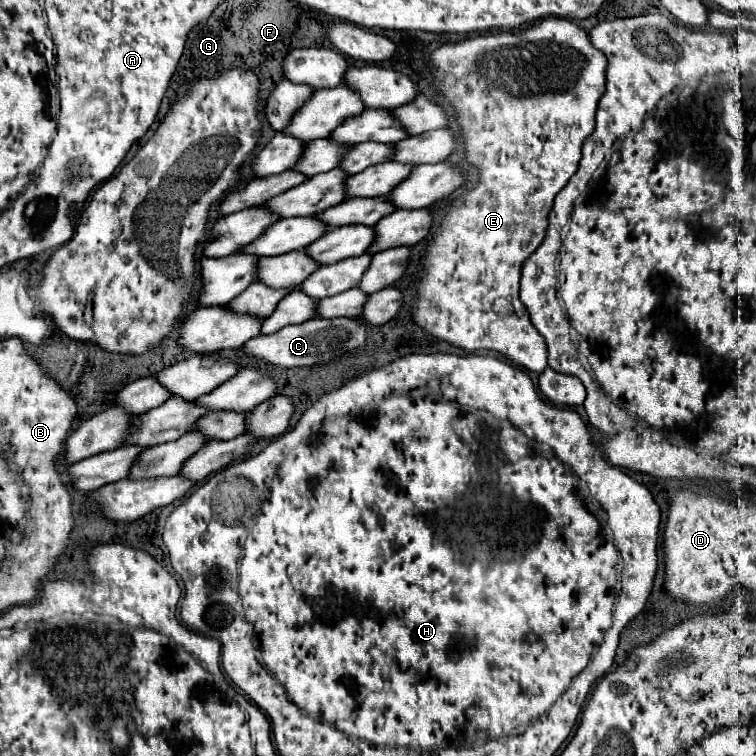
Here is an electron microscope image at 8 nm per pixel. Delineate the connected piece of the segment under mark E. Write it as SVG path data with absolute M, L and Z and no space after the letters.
M546 17L540 23L520 31L520 33L496 33L496 35L478 35L460 43L448 43L442 45L432 53L432 63L436 67L436 87L450 99L452 107L458 111L458 123L464 133L466 141L466 153L468 161L480 169L480 183L476 189L470 189L464 193L464 197L456 199L446 213L446 219L442 221L434 243L428 247L426 259L424 259L424 273L420 275L420 283L416 285L418 289L418 301L414 305L414 321L430 335L448 341L456 347L462 347L466 351L478 351L478 349L488 349L504 355L508 361L514 365L532 371L532 373L542 373L548 363L546 363L546 343L544 337L536 331L532 325L528 311L522 307L518 299L518 287L520 287L520 277L522 277L522 263L540 247L540 243L546 237L546 227L548 227L548 211L552 211L554 197L558 191L568 183L568 179L576 173L578 163L580 163L580 149L586 137L594 129L594 113L596 113L596 103L600 95L604 93L604 71L606 71L606 57L592 45L588 33L580 29L574 21L560 19L560 17Z

